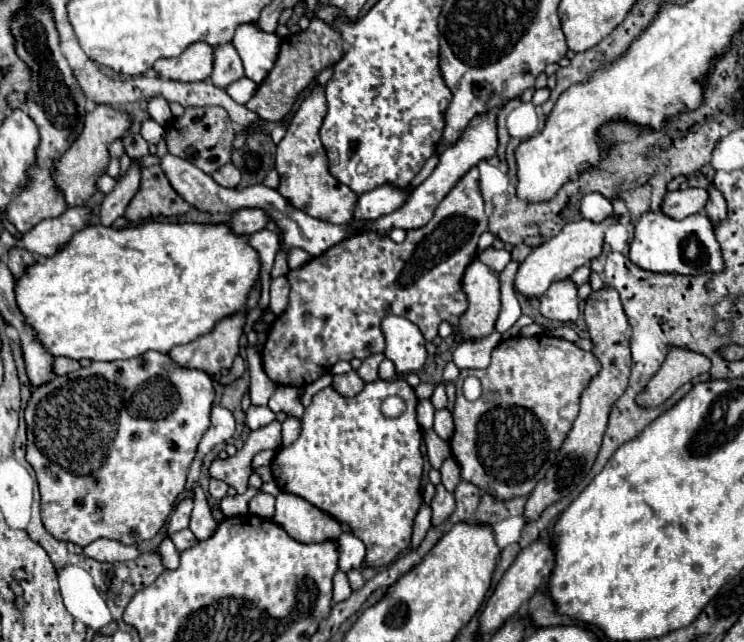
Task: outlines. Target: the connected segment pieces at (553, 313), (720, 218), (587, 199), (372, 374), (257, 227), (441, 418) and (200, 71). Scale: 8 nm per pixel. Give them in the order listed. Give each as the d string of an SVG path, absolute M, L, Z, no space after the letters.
M568 280L552 282L546 294L540 298L540 312L558 322L576 322L580 308L578 308L578 296L576 296L576 284Z
M710 186L708 192L710 192L710 200L708 200L708 204L706 204L708 218L710 218L712 224L720 224L720 222L724 222L724 220L728 218L726 200L724 200L724 196L720 196L720 192L718 192L714 186Z
M592 192L582 197L580 212L582 212L582 218L588 218L588 220L594 220L594 222L600 222L600 220L614 214L610 200L597 192Z
M372 354L372 356L368 356L368 358L362 362L362 366L358 368L360 378L362 378L364 382L376 382L376 380L380 378L378 367L382 360L384 360L384 354Z
M242 208L230 218L234 232L254 234L264 230L264 210L262 208Z
M436 410L434 416L434 432L442 438L442 440L450 440L454 434L454 422L452 422L452 414L448 410Z
M206 42L190 44L176 58L160 58L154 64L158 76L178 82L200 82L210 78L214 66L214 48Z

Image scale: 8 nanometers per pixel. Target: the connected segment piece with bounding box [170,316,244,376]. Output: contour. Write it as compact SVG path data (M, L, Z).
M242 316L220 320L212 334L200 336L200 340L194 340L192 344L172 348L170 356L182 368L200 368L210 376L222 368L230 370L238 354L238 338L242 334L242 326Z

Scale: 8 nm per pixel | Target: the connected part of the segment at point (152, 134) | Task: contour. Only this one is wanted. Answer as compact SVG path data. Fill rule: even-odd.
M146 120L142 124L142 130L140 130L142 138L148 142L148 144L158 144L164 136L164 128L160 124L156 124L154 120Z

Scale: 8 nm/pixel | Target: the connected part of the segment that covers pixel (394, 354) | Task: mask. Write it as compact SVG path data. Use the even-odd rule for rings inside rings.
M402 316L384 318L384 336L386 336L386 358L394 362L398 374L418 372L426 358L426 340L416 324Z

